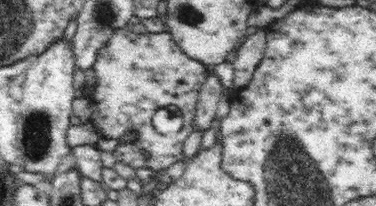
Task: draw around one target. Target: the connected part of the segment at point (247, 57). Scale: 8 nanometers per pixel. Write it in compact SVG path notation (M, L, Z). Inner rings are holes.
M259 28L257 32L248 36L237 49L235 61L234 88L235 93L242 90L253 79L253 72L259 66L266 49L266 29Z

